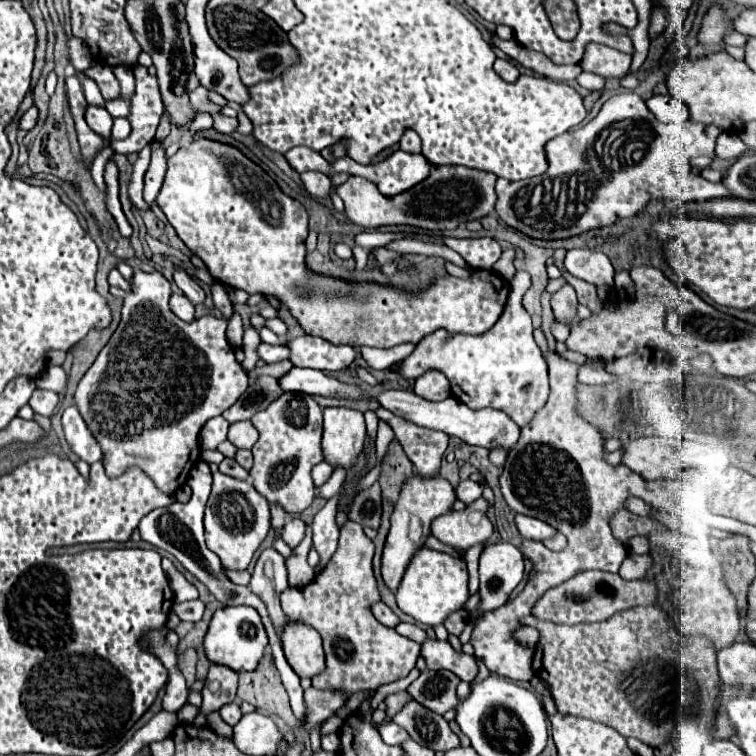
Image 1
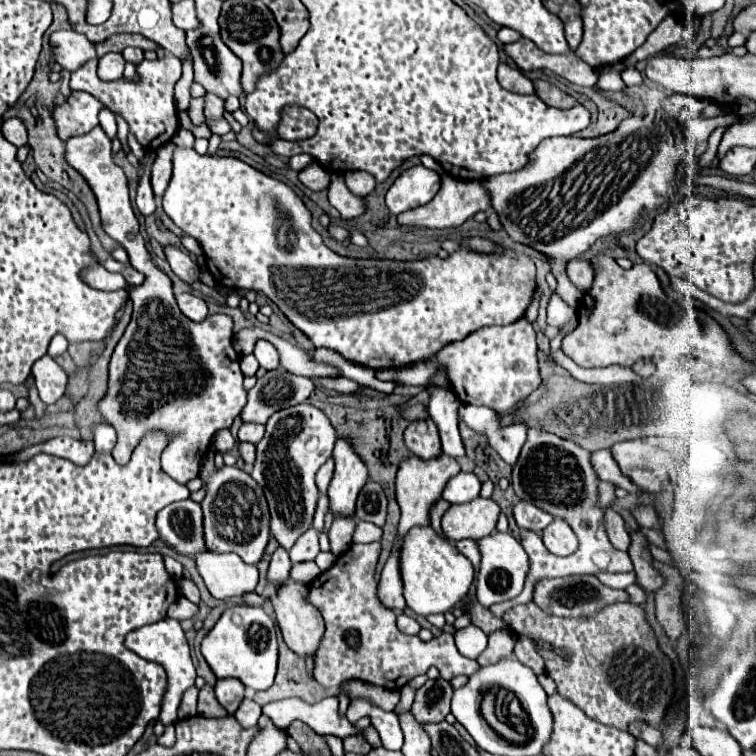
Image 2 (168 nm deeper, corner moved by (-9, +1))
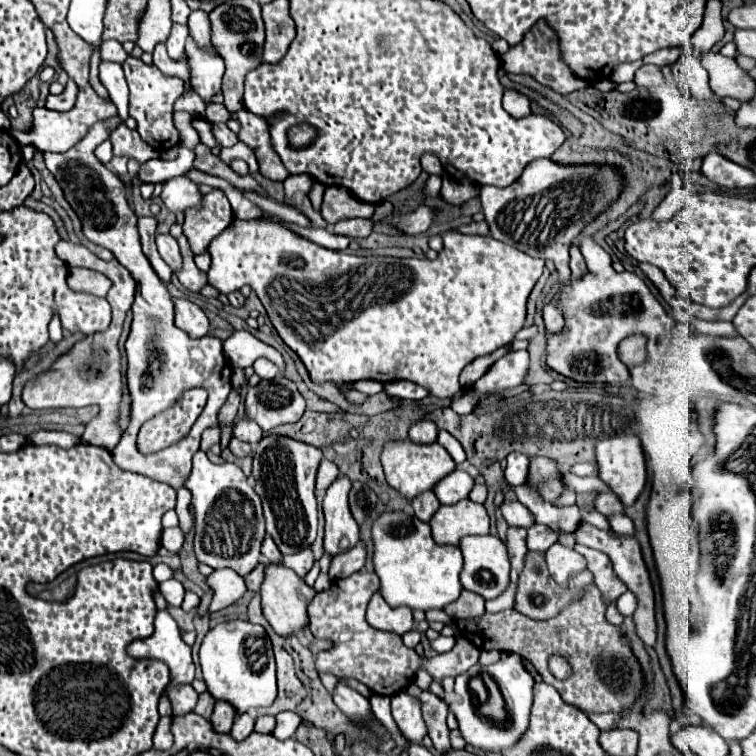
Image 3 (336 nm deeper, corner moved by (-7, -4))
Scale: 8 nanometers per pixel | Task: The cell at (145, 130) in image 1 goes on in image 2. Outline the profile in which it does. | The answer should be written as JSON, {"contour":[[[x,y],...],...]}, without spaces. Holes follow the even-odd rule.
{"contour":[[[164,56],[164,58],[156,58],[156,60],[142,60],[136,66],[136,72],[140,76],[138,82],[120,78],[120,80],[112,80],[112,82],[104,82],[96,76],[96,66],[98,66],[98,58],[88,60],[84,66],[80,66],[76,72],[72,72],[72,80],[70,80],[70,90],[82,90],[88,92],[92,96],[96,96],[100,102],[104,102],[112,112],[120,112],[130,126],[130,132],[138,138],[138,142],[146,148],[146,150],[158,150],[160,146],[168,144],[172,140],[172,136],[176,134],[178,126],[176,126],[176,102],[174,102],[174,86],[182,76],[182,64],[178,58],[174,56]]]}

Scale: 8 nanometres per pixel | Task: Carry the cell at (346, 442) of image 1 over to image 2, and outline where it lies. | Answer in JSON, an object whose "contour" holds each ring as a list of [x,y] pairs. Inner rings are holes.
{"contour":[[[344,438],[336,440],[334,460],[336,460],[336,470],[328,486],[330,512],[334,516],[352,516],[356,496],[364,486],[364,482],[368,480],[368,470],[364,462],[360,462],[358,454],[352,450],[350,442]]]}

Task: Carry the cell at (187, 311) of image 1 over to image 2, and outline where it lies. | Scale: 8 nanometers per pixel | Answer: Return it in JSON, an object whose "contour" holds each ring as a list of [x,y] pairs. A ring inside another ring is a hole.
{"contour":[[[184,292],[184,294],[178,294],[176,300],[178,300],[182,314],[186,318],[190,318],[192,322],[202,322],[208,316],[208,308],[206,308],[206,302],[202,298]]]}

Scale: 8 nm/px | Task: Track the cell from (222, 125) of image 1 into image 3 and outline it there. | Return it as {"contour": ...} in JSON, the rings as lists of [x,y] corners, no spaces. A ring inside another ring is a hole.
{"contour":[[[190,37],[186,41],[186,53],[188,53],[188,61],[190,61],[190,85],[202,97],[202,101],[208,105],[212,101],[212,97],[216,93],[220,93],[224,63],[220,57],[214,57],[214,55],[198,49]]]}

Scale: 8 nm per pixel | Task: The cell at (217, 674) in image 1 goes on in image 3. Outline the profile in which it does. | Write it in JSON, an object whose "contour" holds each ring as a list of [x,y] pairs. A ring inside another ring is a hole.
{"contour":[[[216,701],[214,713],[212,713],[212,719],[210,719],[210,721],[212,721],[212,725],[214,725],[216,731],[228,733],[230,727],[232,727],[234,717],[236,717],[236,711],[234,711],[234,707],[232,707],[230,703],[226,703],[226,701]]]}

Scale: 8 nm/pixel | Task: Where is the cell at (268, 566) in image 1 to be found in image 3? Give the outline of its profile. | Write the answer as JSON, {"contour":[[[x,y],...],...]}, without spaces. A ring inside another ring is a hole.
{"contour":[[[266,535],[264,543],[262,543],[262,555],[264,555],[264,561],[268,561],[268,563],[280,563],[282,561],[282,553],[278,551],[278,547],[274,545],[270,535]]]}

